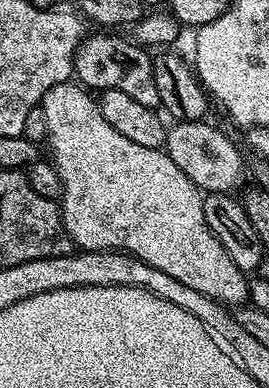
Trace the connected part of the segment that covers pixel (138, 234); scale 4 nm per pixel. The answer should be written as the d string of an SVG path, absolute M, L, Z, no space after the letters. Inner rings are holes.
M68 80L49 88L41 103L45 121L49 123L46 141L46 145L51 146L49 158L63 185L63 227L72 243L83 252L122 250L153 268L161 268L165 276L181 280L181 284L201 292L201 296L209 296L222 306L242 307L248 301L248 275L237 268L237 264L233 264L233 256L229 256L225 244L221 244L209 224L205 224L205 208L200 189L162 149L144 148L142 144L133 144L133 140L121 136L121 132L117 132L117 128L113 128L113 124L101 116L98 101L90 96L82 85Z

